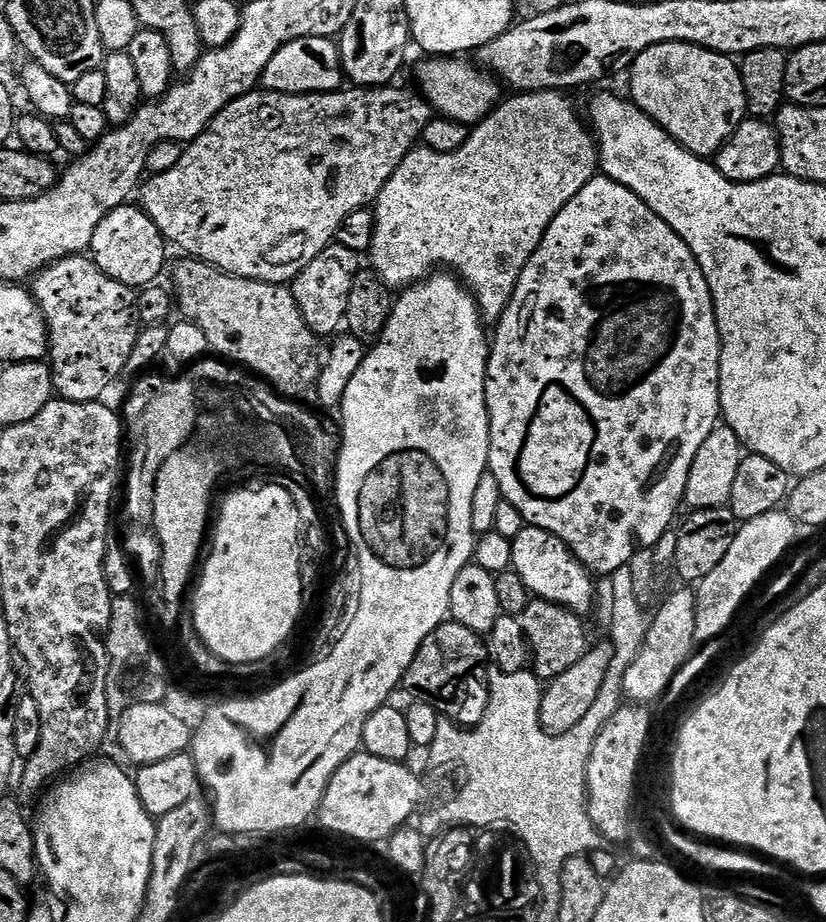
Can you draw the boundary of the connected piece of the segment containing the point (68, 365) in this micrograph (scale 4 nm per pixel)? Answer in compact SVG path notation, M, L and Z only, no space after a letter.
M87 255L67 256L65 260L58 260L55 264L49 264L43 272L35 277L34 283L31 285L30 291L36 298L37 304L40 306L41 312L44 313L44 322L48 326L48 343L50 345L50 367L52 369L53 387L59 397L65 400L73 400L74 402L82 402L83 404L91 404L99 401L100 396L116 379L121 379L126 362L130 358L130 350L134 350L134 342L138 335L138 296L133 289L128 288L125 284L119 284L114 278L110 278L101 268L94 263Z

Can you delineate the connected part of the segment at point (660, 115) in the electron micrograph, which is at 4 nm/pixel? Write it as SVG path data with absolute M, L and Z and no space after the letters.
M667 41L652 45L636 56L630 67L632 93L630 99L636 107L655 120L673 140L677 140L687 152L701 158L715 157L718 149L734 134L734 130L746 119L748 103L737 61L722 53L712 52L696 44Z

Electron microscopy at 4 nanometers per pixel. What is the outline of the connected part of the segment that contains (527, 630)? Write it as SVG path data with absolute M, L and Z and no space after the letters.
M532 598L519 619L530 649L531 667L541 681L555 680L557 676L570 670L570 666L574 666L574 662L581 660L589 650L590 641L588 632L584 629L584 620L571 609L555 604L554 601Z

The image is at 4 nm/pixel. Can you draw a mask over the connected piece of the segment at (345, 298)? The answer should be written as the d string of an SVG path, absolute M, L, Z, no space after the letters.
M333 242L291 281L292 296L298 310L308 323L309 330L316 333L317 337L331 337L337 331L335 328L344 324L346 302L350 302L350 286L354 286L354 278L362 270L362 264L356 256L359 256L357 249Z

